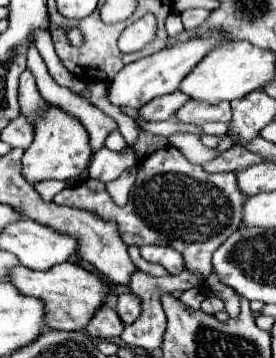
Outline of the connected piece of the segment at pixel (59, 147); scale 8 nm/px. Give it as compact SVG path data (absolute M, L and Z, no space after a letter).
M49 103L47 109L37 113L35 141L23 155L23 175L27 181L37 183L43 179L73 179L79 177L91 161L91 145L87 129L65 109Z

